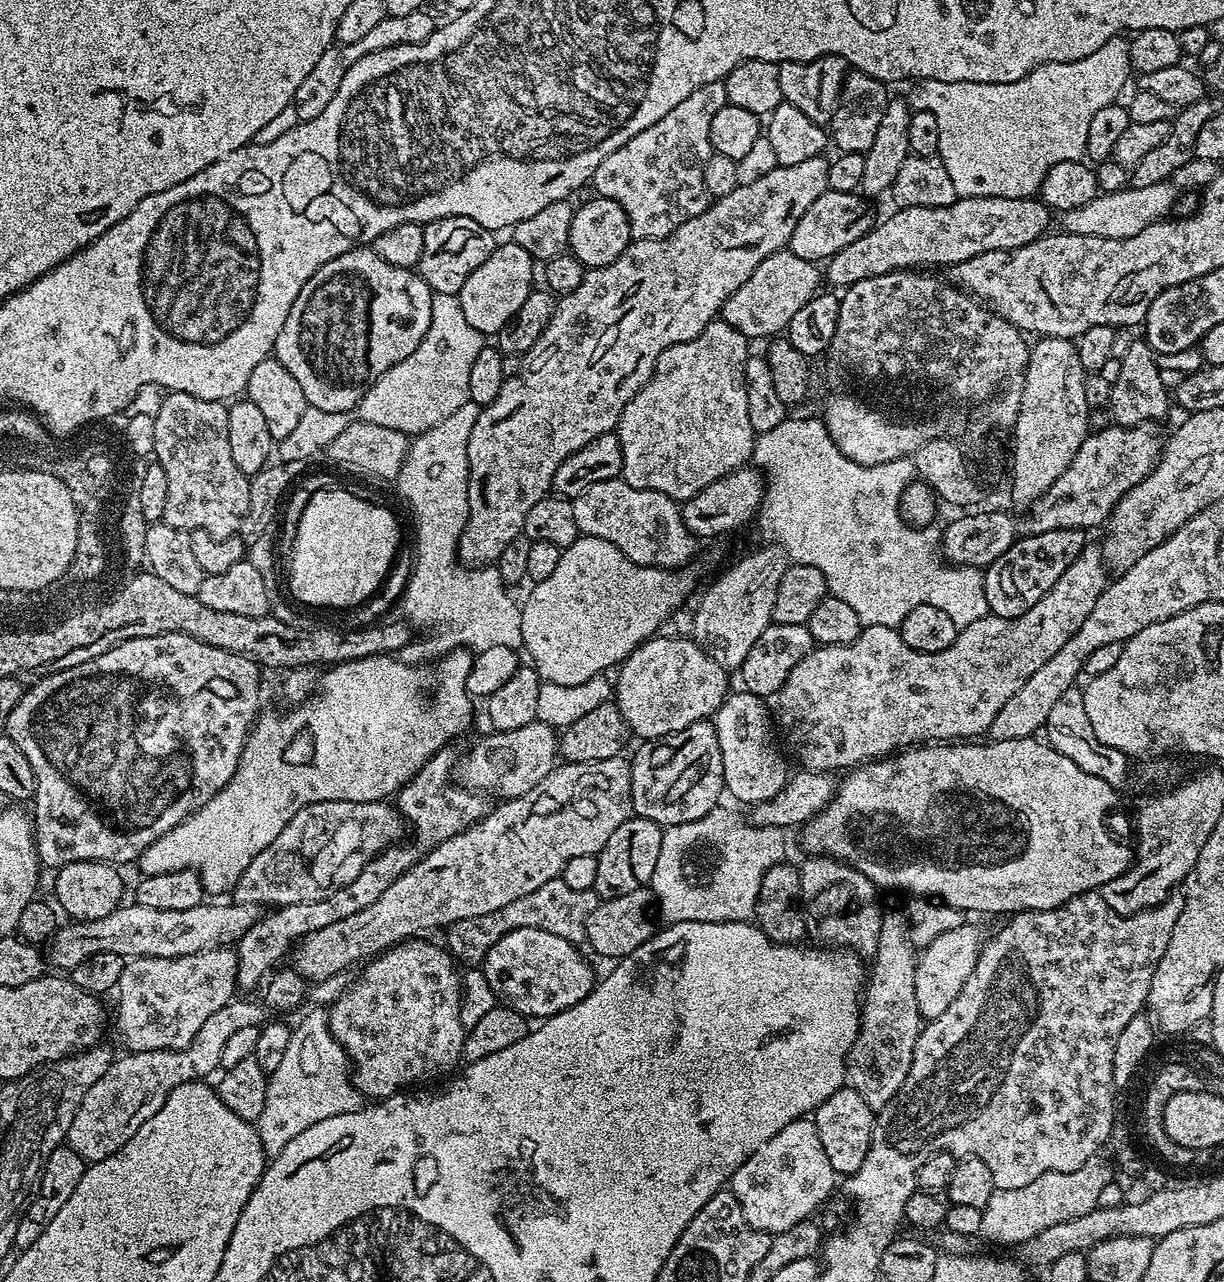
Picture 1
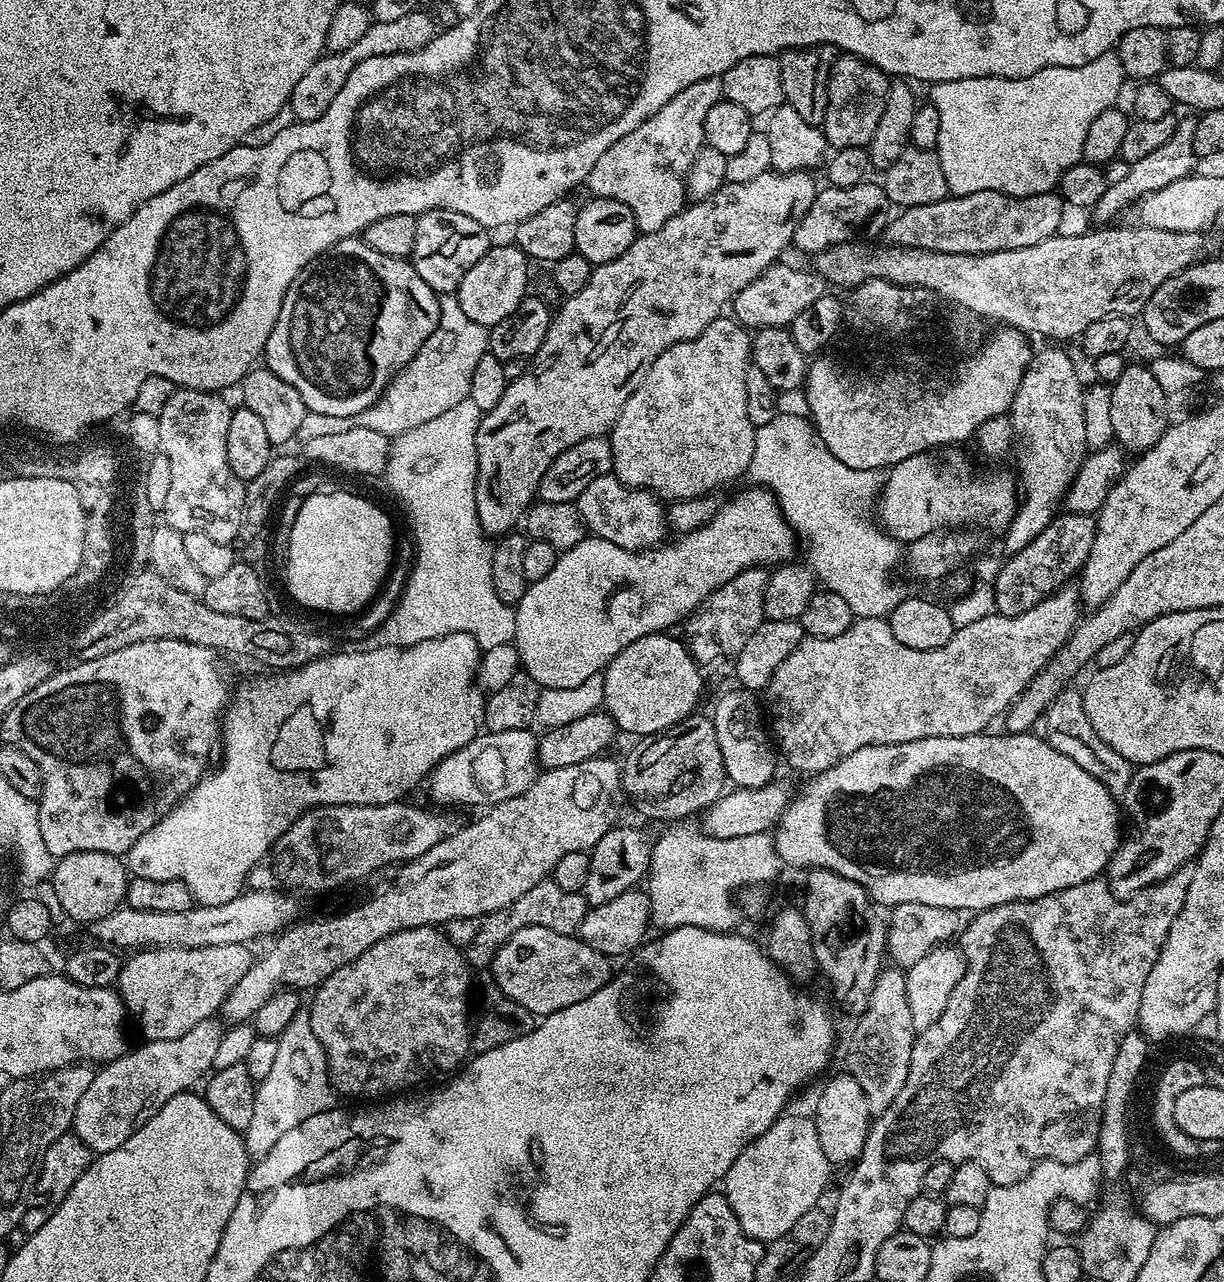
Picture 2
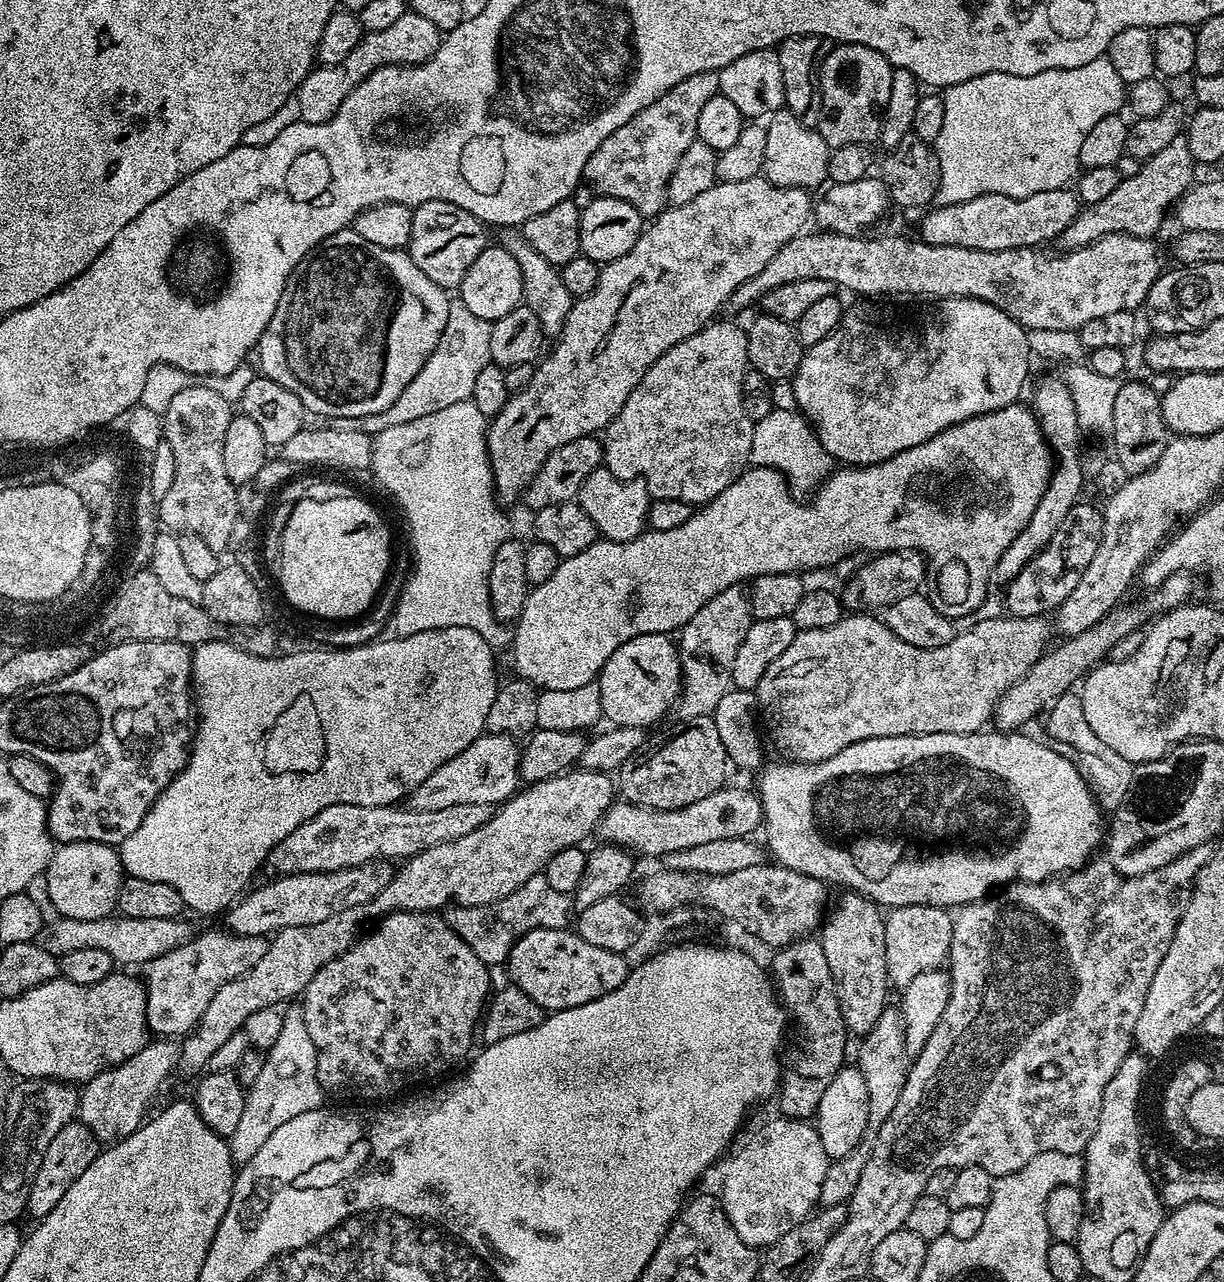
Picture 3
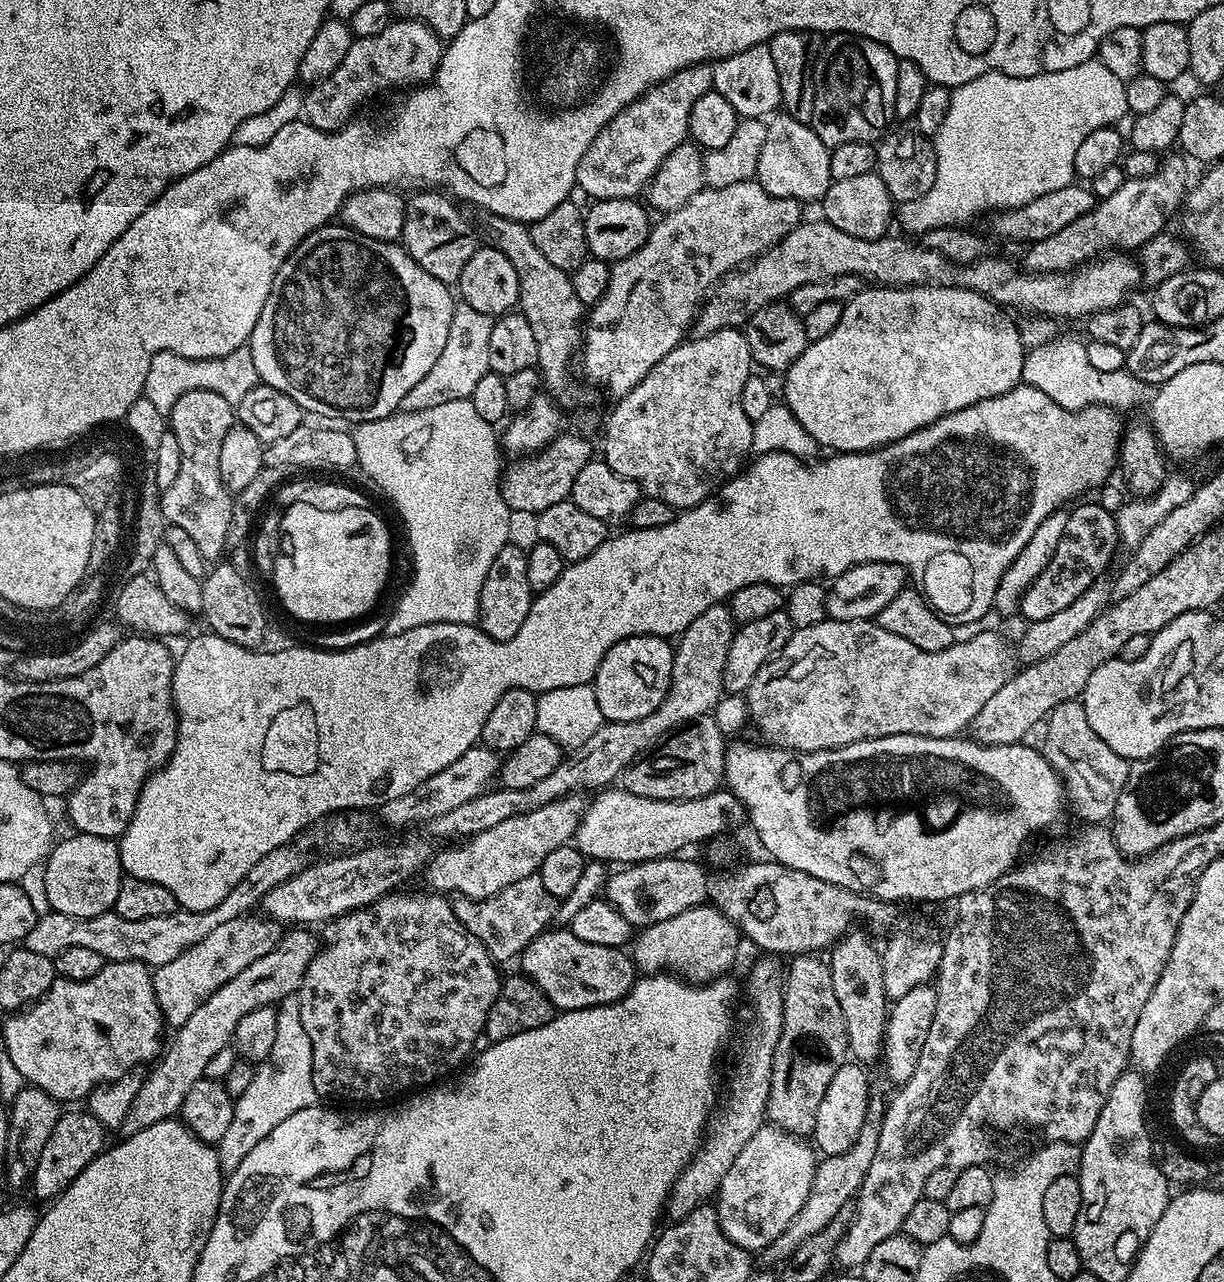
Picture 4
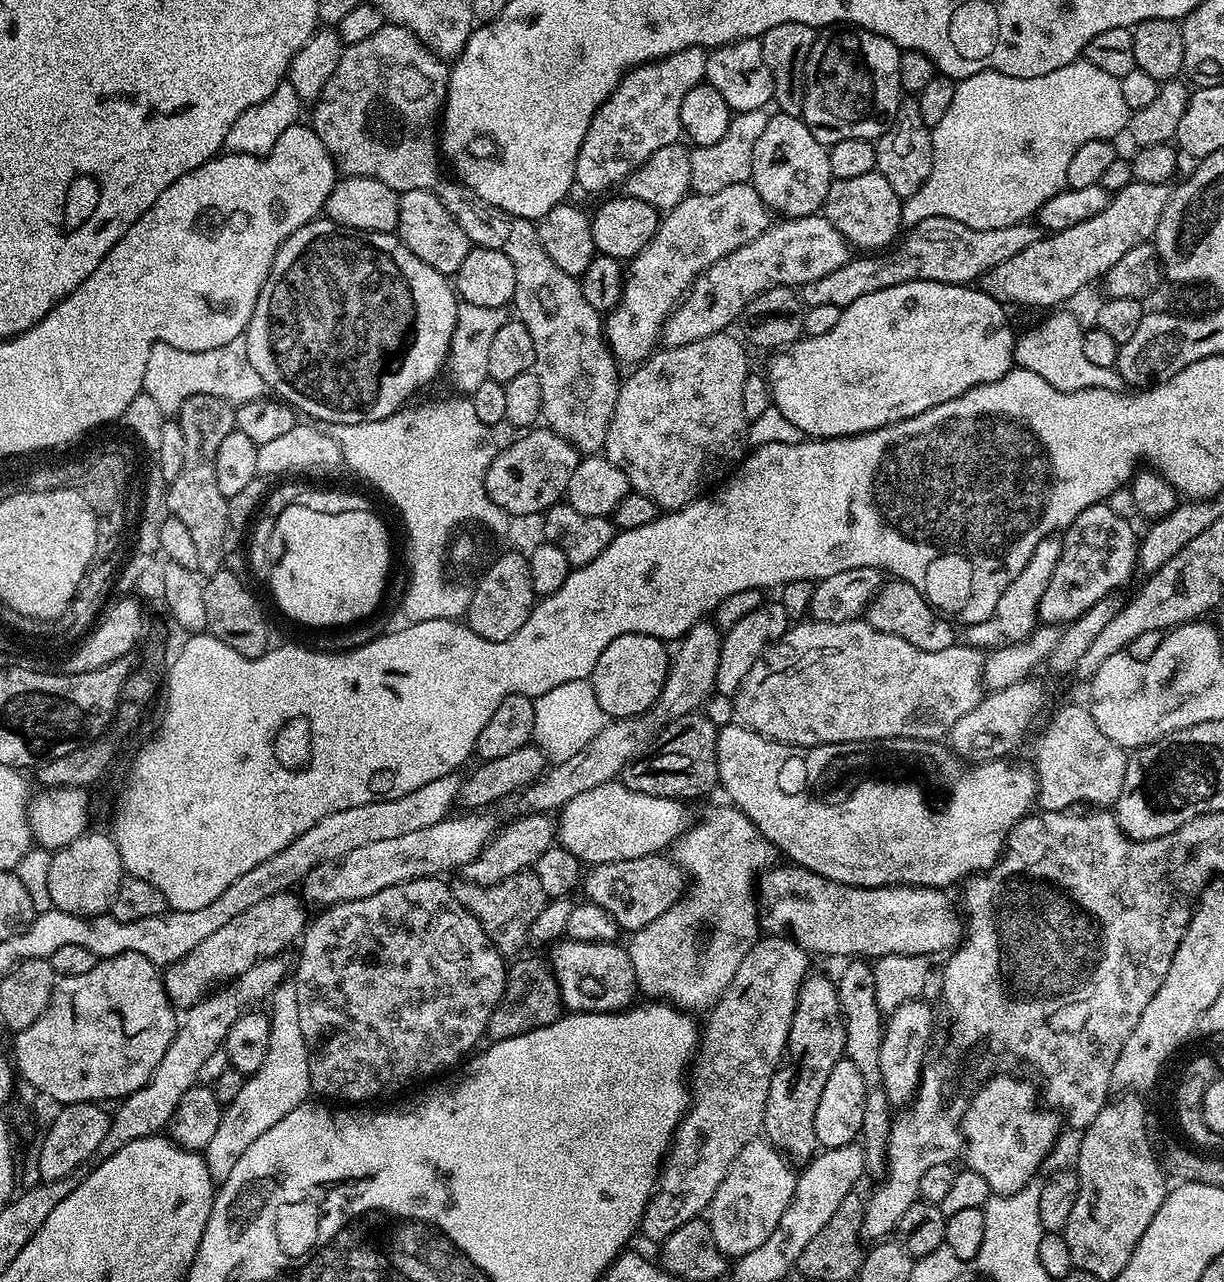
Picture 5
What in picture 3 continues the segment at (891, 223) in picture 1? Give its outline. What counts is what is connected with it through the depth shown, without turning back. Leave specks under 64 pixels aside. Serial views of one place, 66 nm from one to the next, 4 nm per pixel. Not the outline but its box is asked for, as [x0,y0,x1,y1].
[918,187,1081,250]

